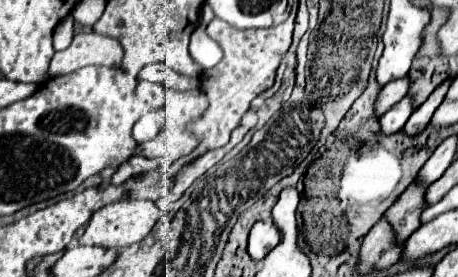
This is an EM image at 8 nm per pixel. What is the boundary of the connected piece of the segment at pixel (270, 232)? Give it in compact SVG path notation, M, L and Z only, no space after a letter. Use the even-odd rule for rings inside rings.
M272 220L268 222L256 222L252 226L250 232L250 240L248 240L248 252L254 260L262 260L266 258L266 254L276 248L280 244L280 230L276 228L276 224Z

